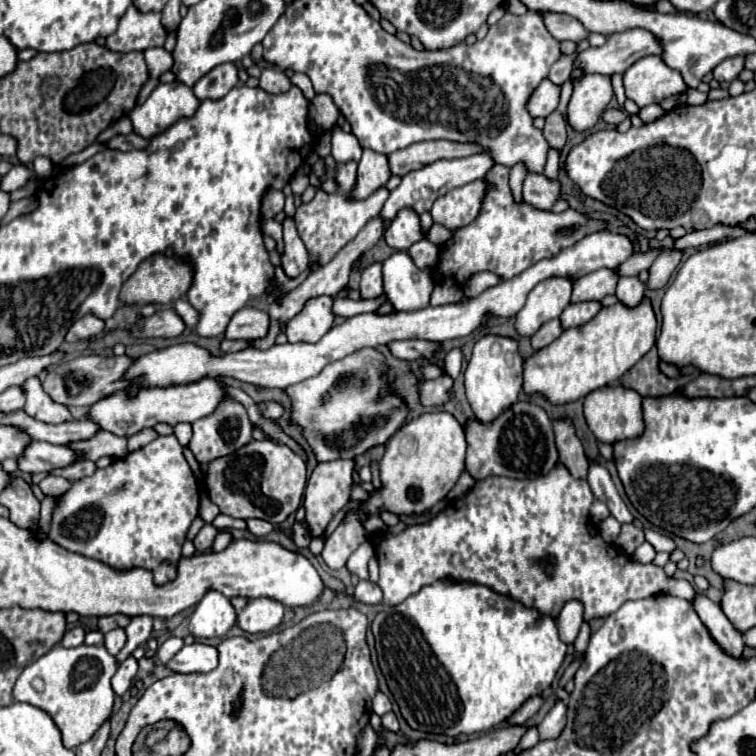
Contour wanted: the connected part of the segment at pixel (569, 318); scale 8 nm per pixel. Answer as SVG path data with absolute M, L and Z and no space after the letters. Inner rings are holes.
M583 301L583 303L571 303L571 305L567 305L567 309L559 317L563 329L579 327L579 325L591 321L599 313L601 307L603 305L599 301Z

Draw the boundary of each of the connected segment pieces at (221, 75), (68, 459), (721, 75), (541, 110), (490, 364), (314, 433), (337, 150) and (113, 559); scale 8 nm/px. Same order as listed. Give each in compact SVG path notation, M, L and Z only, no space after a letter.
M219 65L215 69L211 69L211 73L207 73L207 77L201 77L197 81L197 99L205 101L205 99L223 99L235 85L239 85L239 77L237 77L237 67L231 65Z
M35 441L23 457L19 457L19 469L25 473L49 473L55 469L69 467L79 459L79 453L69 445L51 445L45 441Z
M731 57L731 61L723 61L723 65L717 65L713 69L713 75L715 79L721 83L721 81L733 81L739 77L739 73L745 69L745 61L743 57Z
M545 79L529 97L527 101L527 111L531 117L547 117L549 113L553 113L559 105L559 93L561 89L557 85L553 85L549 79Z
M499 335L481 337L473 347L473 355L465 371L467 401L473 409L473 415L481 423L491 423L519 399L521 385L523 385L523 357L517 351L517 341Z
M363 347L345 359L327 365L319 375L287 389L293 399L293 423L307 437L317 461L353 459L367 449L389 441L405 421L405 407L397 397L383 395L383 355Z
M339 125L331 129L331 155L335 161L347 163L347 161L359 161L361 159L361 145L353 133L341 131Z
M175 435L157 437L149 445L117 459L105 469L97 469L91 477L73 481L71 487L57 497L53 519L47 533L39 531L37 521L29 525L31 531L51 539L59 547L79 553L83 557L97 559L117 571L125 569L147 569L153 573L155 585L165 585L177 577L177 563L181 559L181 545L185 543L187 531L199 513L199 487L193 471L187 465L183 447Z

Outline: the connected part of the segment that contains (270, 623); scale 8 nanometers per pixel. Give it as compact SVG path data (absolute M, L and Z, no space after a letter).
M261 597L261 599L251 599L249 605L237 615L237 625L247 631L247 633L267 633L279 627L283 619L285 607L279 601Z

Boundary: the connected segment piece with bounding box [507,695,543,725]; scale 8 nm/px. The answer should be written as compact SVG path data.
M537 695L537 697L531 697L529 701L525 701L509 719L507 719L507 723L509 725L523 725L527 719L531 719L539 709L541 709L541 705L543 705L543 699Z

